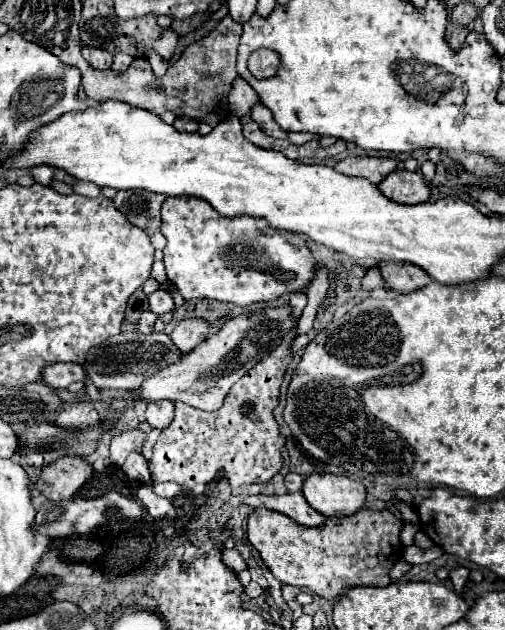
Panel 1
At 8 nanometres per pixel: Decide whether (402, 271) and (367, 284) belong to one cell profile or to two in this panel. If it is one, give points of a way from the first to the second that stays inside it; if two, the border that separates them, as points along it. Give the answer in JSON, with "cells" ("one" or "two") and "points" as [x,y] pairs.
{"cells":"two","points":[[378,264],[380,272],[382,273],[382,278],[385,282],[385,288]]}

